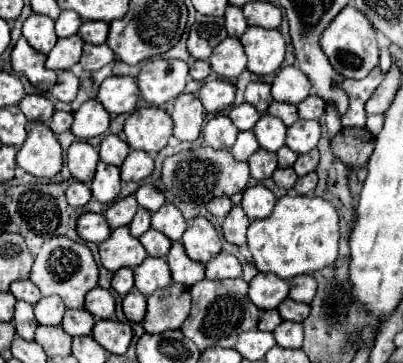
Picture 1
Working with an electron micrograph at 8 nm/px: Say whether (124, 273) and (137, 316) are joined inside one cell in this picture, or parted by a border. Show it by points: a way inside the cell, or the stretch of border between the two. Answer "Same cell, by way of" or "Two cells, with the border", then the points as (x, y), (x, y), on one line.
Two cells, with the border (123, 297), (125, 297), (130, 291), (132, 291), (134, 287)

